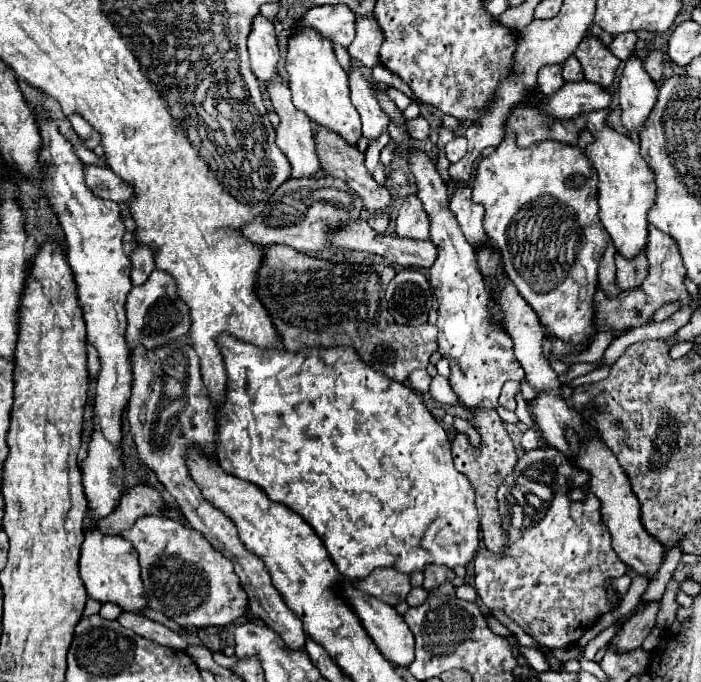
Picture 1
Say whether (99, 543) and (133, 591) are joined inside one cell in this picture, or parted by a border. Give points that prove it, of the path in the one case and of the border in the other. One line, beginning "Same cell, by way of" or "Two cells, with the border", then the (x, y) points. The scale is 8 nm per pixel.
Same cell, by way of (107, 561), (131, 576)

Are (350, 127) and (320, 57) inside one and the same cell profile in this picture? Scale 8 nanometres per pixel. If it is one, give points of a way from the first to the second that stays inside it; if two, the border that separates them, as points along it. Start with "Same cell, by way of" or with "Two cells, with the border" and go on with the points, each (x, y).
Same cell, by way of (341, 128)

